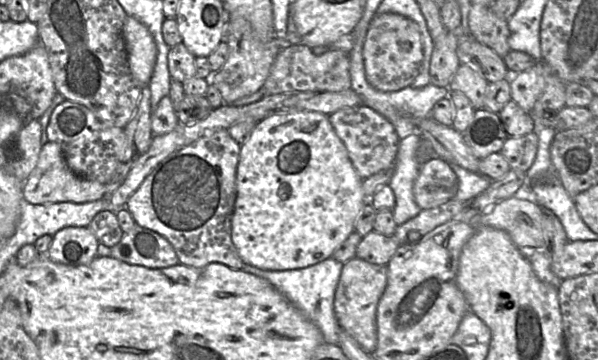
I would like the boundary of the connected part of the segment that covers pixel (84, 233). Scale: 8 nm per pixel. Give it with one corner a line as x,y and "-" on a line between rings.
69,226
53,236
47,256
53,262
69,266
88,265
98,256
98,244
88,227

